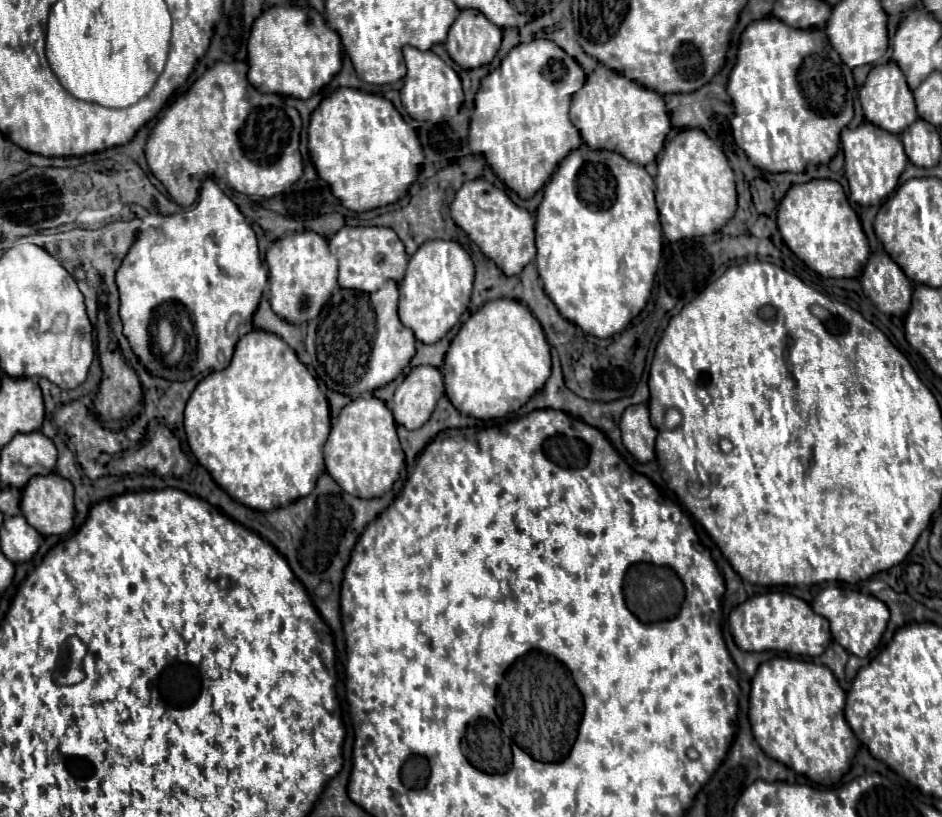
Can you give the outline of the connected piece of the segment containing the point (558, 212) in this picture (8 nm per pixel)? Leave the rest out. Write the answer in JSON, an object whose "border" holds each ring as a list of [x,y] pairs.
{"border":[[[580,144],[580,148],[572,150],[556,168],[556,172],[552,174],[552,178],[548,180],[548,184],[544,186],[544,198],[536,210],[536,266],[538,266],[538,274],[544,282],[544,292],[550,296],[550,300],[554,302],[554,306],[558,308],[558,312],[574,322],[576,326],[580,326],[586,334],[592,334],[596,338],[610,338],[614,334],[618,334],[620,330],[624,330],[624,326],[640,314],[640,310],[646,306],[650,292],[652,292],[652,284],[654,284],[654,274],[662,256],[662,228],[660,228],[660,218],[658,218],[658,208],[654,202],[654,180],[652,176],[644,170],[644,166],[634,164],[630,160],[626,160],[624,156],[620,156],[618,152],[612,150],[586,150],[586,144]]]}

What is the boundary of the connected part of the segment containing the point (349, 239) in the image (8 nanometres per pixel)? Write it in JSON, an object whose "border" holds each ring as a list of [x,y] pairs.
{"border":[[[342,226],[330,238],[330,252],[338,260],[338,284],[362,292],[376,292],[386,280],[400,282],[408,264],[402,240],[392,228],[384,226]]]}

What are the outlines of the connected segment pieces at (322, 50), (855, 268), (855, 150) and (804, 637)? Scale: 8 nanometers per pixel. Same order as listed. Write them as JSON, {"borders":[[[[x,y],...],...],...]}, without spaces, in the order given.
{"borders":[[[[270,6],[252,24],[252,36],[248,38],[248,80],[260,92],[274,92],[294,98],[310,98],[322,86],[326,86],[342,66],[340,36],[332,32],[326,20],[314,8],[300,6]]],[[[834,180],[794,184],[777,208],[777,226],[786,246],[824,278],[856,278],[868,260],[868,240],[842,186]]],[[[862,122],[858,128],[844,128],[840,140],[846,156],[844,172],[850,186],[850,198],[860,206],[872,206],[890,196],[896,190],[898,178],[908,162],[900,136],[882,130],[872,122]]],[[[768,592],[748,598],[740,606],[730,612],[730,632],[734,642],[748,652],[764,652],[764,650],[778,650],[796,656],[820,656],[826,646],[830,644],[830,624],[824,616],[812,612],[812,608],[784,592]]]]}

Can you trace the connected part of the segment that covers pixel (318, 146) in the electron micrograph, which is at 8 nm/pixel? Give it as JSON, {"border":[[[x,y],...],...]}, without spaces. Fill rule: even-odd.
{"border":[[[338,88],[312,112],[308,126],[308,150],[318,176],[330,184],[332,194],[342,202],[342,206],[354,212],[386,206],[402,198],[408,192],[408,186],[416,180],[424,160],[416,132],[402,120],[394,104],[384,96],[360,92],[354,88]]]}

